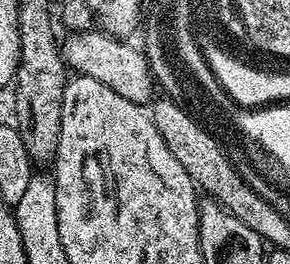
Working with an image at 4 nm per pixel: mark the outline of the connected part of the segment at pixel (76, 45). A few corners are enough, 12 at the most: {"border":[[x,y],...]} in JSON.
{"border":[[101,29],[61,43],[67,67],[138,106],[151,101],[147,55]]}

